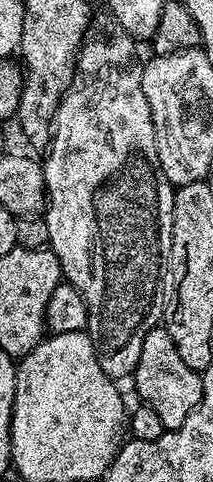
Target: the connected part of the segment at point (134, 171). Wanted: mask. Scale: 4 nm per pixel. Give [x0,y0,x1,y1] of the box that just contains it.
[41,32,175,380]

